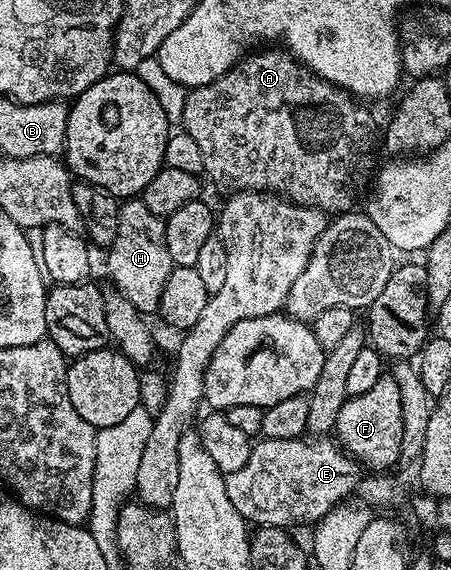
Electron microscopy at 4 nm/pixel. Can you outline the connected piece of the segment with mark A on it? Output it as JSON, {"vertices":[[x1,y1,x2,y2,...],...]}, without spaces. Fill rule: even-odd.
{"vertices":[[267,47,264,49,267,49,264,53,248,52,238,65,232,67,225,75,213,79,213,83,205,83,201,87,188,92,185,99,181,129,182,132,193,135,194,141,197,142,197,148,201,150,205,177,208,177,217,188,227,189,228,194,244,191,266,191,276,195,285,195,288,201,294,201,297,205,307,205,311,209,319,209,324,215,352,212,358,206,355,204,358,203,363,188,365,188,364,193,368,188,373,177,373,170,376,168,375,157,371,152,375,149,375,141,377,145,377,133,375,137,375,121,371,118,370,111,362,109,359,106,362,104,351,94,346,93,344,89,338,89,335,85,331,85,325,79,321,79,282,48]]}

